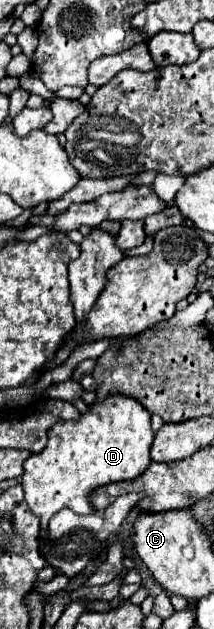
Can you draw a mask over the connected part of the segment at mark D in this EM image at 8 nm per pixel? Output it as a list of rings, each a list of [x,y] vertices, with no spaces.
[[[111,395],[103,403],[95,399],[77,421],[59,421],[51,427],[47,447],[23,463],[25,473],[21,475],[25,501],[41,517],[41,537],[47,535],[49,519],[63,507],[79,515],[89,515],[93,509],[89,495],[95,487],[135,479],[149,467],[149,449],[153,443],[149,419],[149,411],[139,407],[135,399]]]

